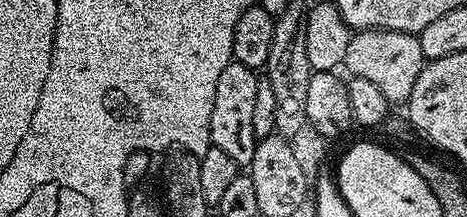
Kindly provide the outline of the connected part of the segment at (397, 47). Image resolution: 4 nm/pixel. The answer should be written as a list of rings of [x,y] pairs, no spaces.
[[[358,31],[347,45],[347,57],[343,67],[344,70],[349,70],[350,76],[371,81],[391,105],[405,105],[409,102],[411,89],[415,89],[415,81],[419,81],[419,73],[426,62],[421,40],[416,35],[398,31]]]

